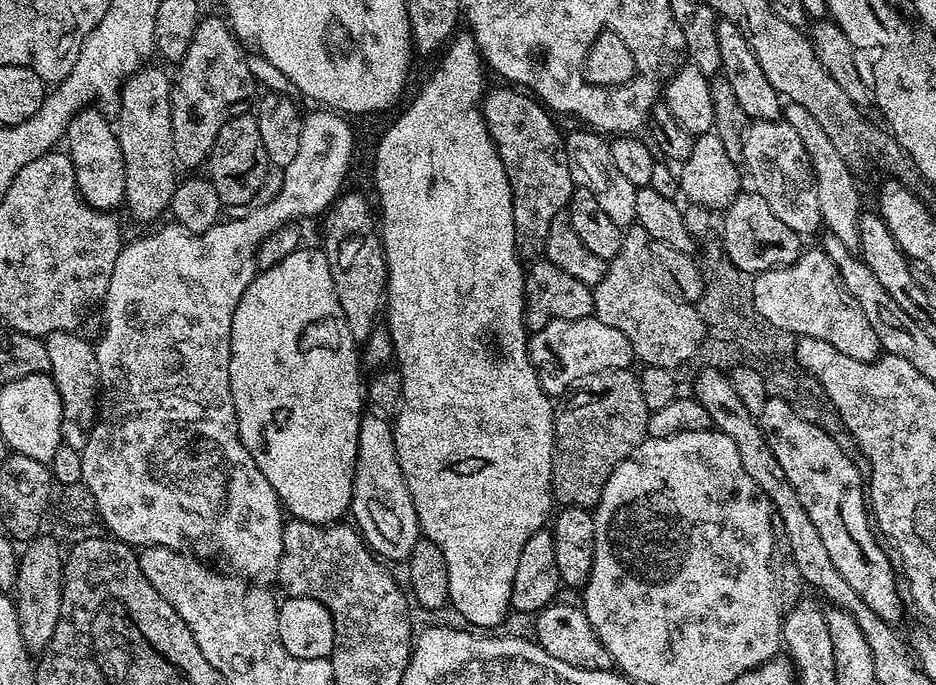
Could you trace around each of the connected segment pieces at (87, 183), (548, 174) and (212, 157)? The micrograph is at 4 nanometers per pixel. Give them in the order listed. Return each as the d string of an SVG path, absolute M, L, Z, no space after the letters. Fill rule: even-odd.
M89 106L80 111L68 127L66 150L75 166L75 180L82 198L91 208L111 211L120 206L125 194L125 166L115 127L105 113Z
M489 87L485 91L482 111L512 187L517 249L521 257L536 258L543 253L550 222L567 209L574 185L564 151L565 137L562 132L560 136L549 109L515 87L504 87L508 88Z
M255 115L236 116L222 130L218 130L218 138L208 155L206 165L214 190L218 190L221 205L248 203L258 193L259 188L267 180L270 171L266 146L262 146L262 130L258 130Z

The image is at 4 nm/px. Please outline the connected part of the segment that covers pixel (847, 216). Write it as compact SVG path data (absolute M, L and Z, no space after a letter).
M791 102L785 103L782 108L782 118L790 126L794 126L794 130L798 130L798 136L804 143L808 161L812 164L814 187L818 194L818 204L824 218L823 227L826 229L827 235L839 238L847 248L859 249L858 218L862 211L862 205L860 205L860 188L856 185L855 178L852 177L853 165L846 163L842 154L838 154L838 146L834 146L834 142L830 142L826 130L822 130L822 126L818 126L818 118L814 118L814 114L810 114L810 110L806 110L806 106Z

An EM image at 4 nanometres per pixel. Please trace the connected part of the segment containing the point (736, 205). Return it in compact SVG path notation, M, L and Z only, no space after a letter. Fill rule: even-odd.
M741 190L727 208L724 216L724 252L728 255L728 264L740 272L759 274L769 272L771 268L782 268L792 264L802 251L802 238L766 203L762 194L751 190Z

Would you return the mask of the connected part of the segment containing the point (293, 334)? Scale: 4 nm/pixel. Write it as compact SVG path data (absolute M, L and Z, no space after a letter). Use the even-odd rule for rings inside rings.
M301 246L294 254L286 254L286 258L278 262L278 266L257 271L250 286L246 286L246 294L242 294L242 302L238 302L238 310L234 310L234 322L230 326L230 390L242 442L254 458L258 470L266 474L266 482L270 482L270 486L276 491L276 496L289 517L311 524L331 526L343 521L351 509L358 458L358 432L362 418L366 415L366 388L363 383L360 385L360 368L362 369L361 349L354 334L350 334L346 314L342 314L342 306L334 290L334 278L330 274L330 262L319 247Z

